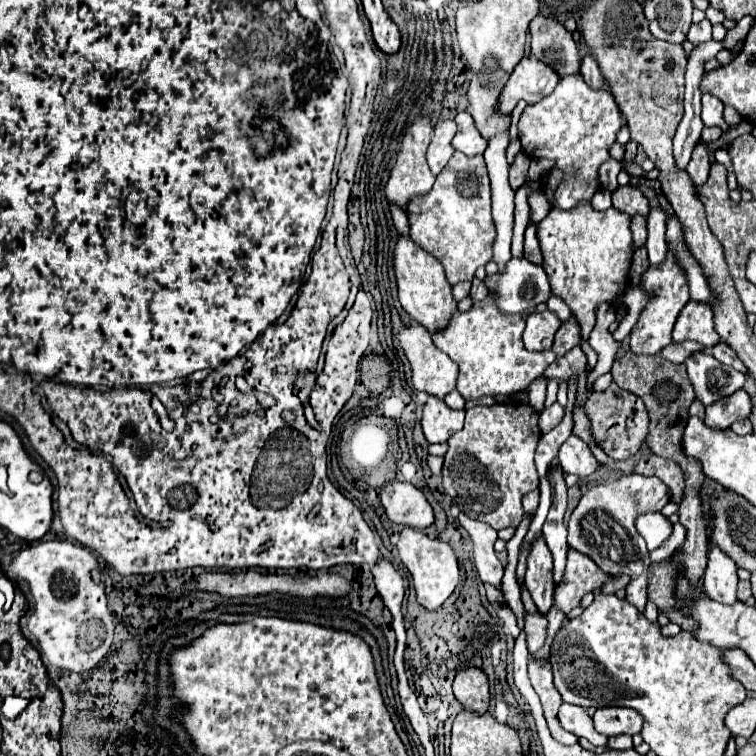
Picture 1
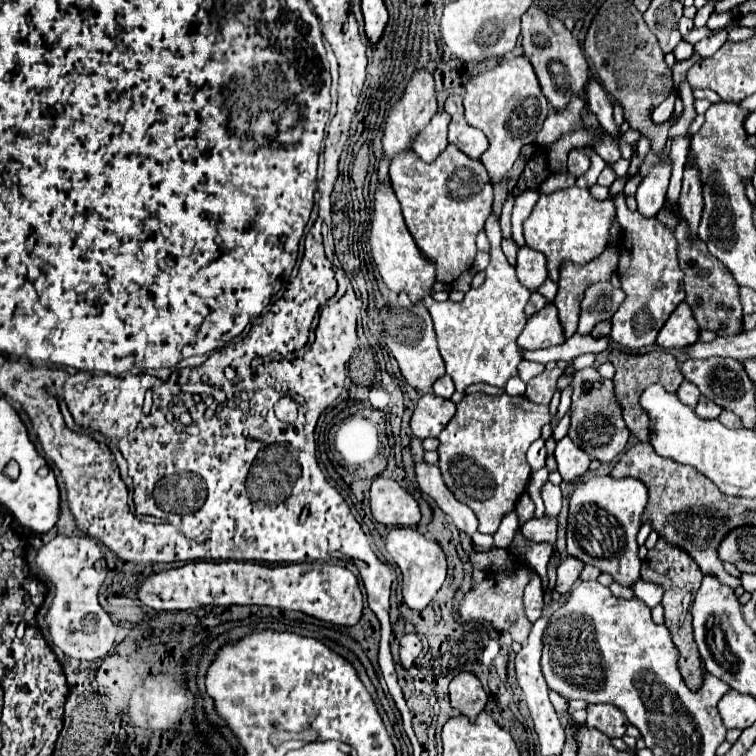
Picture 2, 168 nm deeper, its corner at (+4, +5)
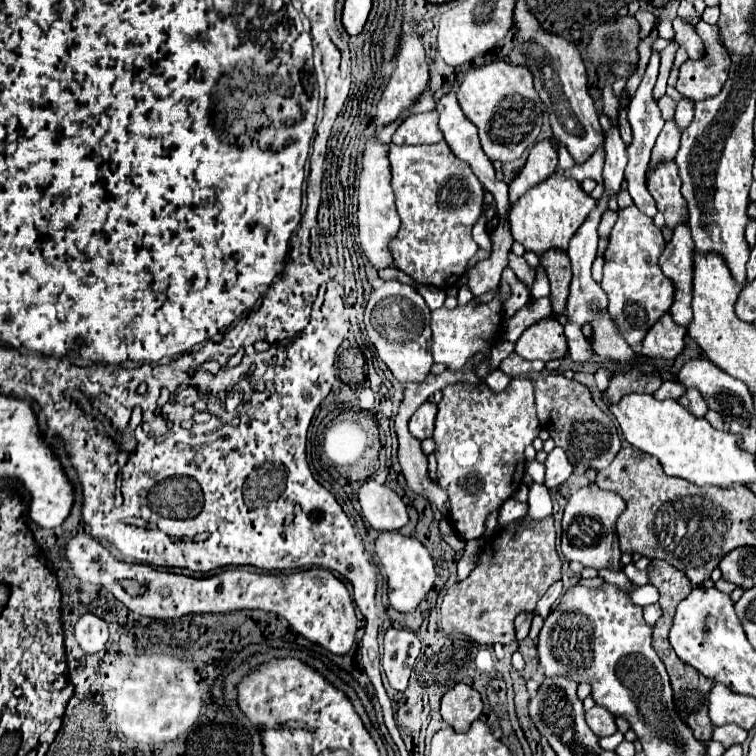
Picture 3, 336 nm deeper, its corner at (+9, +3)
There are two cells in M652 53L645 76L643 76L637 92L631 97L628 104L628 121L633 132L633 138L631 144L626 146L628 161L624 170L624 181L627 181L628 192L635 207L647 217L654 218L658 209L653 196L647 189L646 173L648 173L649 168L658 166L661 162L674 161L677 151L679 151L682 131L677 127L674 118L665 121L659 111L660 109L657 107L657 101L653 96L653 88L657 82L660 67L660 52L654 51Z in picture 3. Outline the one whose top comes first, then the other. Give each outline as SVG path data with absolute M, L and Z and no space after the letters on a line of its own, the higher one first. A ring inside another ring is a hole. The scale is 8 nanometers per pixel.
M652 52L652 56L649 59L647 69L645 71L645 76L641 80L635 92L634 96L631 97L628 104L628 121L633 132L631 144L626 146L627 153L627 163L624 170L624 181L627 181L627 187L631 199L633 199L635 207L637 207L640 212L643 212L647 217L654 218L657 214L658 209L656 203L654 202L653 196L649 193L646 186L646 173L648 173L650 165L650 158L652 155L652 150L655 147L655 142L658 138L659 133L665 124L665 119L662 118L662 114L657 107L657 101L653 96L653 88L657 82L659 67L660 67L660 52Z
M674 118L665 121L652 150L651 167L658 166L664 161L674 161L679 151L681 135L682 131L677 127Z

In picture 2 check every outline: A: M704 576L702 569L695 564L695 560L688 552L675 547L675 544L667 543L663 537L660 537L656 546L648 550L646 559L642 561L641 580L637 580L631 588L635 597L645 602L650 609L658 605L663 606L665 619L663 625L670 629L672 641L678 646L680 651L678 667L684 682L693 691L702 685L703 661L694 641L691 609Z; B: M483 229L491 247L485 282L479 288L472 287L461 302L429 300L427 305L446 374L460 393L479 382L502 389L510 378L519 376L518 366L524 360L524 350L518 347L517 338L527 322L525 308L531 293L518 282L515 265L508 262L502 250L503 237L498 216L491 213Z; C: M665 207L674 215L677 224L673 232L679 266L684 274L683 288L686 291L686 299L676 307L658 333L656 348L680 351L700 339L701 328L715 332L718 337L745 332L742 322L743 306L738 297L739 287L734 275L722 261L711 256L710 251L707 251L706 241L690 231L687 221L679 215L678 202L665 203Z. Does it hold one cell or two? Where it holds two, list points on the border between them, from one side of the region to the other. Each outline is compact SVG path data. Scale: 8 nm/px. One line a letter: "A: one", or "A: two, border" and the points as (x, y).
A: two, border (641, 579), (657, 583), (662, 588), (661, 604)
B: one
C: two, border (685, 301), (693, 311), (693, 317), (697, 321), (699, 329)

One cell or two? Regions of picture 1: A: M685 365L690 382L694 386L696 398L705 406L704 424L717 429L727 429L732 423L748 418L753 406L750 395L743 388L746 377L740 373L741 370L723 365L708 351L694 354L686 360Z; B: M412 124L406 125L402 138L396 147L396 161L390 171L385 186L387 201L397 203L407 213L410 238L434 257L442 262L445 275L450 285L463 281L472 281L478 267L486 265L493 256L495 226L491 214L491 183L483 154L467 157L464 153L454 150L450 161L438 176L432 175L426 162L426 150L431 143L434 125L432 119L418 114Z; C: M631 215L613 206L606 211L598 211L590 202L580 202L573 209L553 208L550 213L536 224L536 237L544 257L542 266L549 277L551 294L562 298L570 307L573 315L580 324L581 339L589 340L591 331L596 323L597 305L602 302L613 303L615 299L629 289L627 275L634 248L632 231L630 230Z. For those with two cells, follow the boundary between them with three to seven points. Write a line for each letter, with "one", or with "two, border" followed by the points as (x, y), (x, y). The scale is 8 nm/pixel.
A: two, border (742, 389), (736, 390), (726, 398), (716, 400), (712, 404), (705, 406)
B: two, border (435, 176), (429, 190), (424, 193), (413, 194), (407, 200), (405, 209)
C: one

